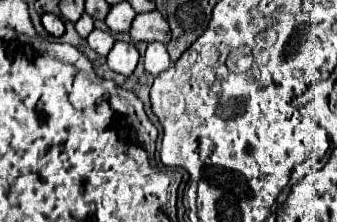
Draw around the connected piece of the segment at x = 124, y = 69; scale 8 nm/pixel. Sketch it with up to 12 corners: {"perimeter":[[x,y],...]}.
{"perimeter":[[117,41],[107,65],[131,75],[139,63],[133,43]]}

